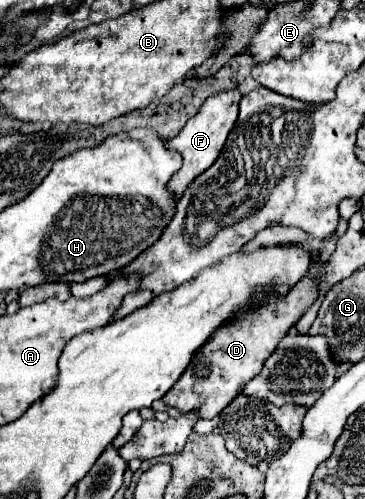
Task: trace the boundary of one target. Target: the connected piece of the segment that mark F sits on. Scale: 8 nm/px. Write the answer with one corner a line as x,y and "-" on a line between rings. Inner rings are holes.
228,90
228,92
220,92
216,96
210,96
202,108
186,122
186,126
180,130
180,134
172,140
168,140
168,150
178,152
182,156
182,168
172,176
172,180
168,182
168,190
178,198
184,194
184,188
188,188
188,184
200,176
202,172
206,172
218,158
218,154
222,152
222,146
230,134
230,130
234,128
234,122
238,118
238,102
240,102
242,94
238,90

